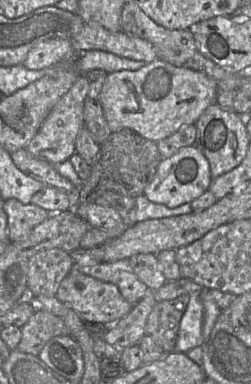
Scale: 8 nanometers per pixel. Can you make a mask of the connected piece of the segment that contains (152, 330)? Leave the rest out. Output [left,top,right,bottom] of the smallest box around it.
[145,294,189,353]

